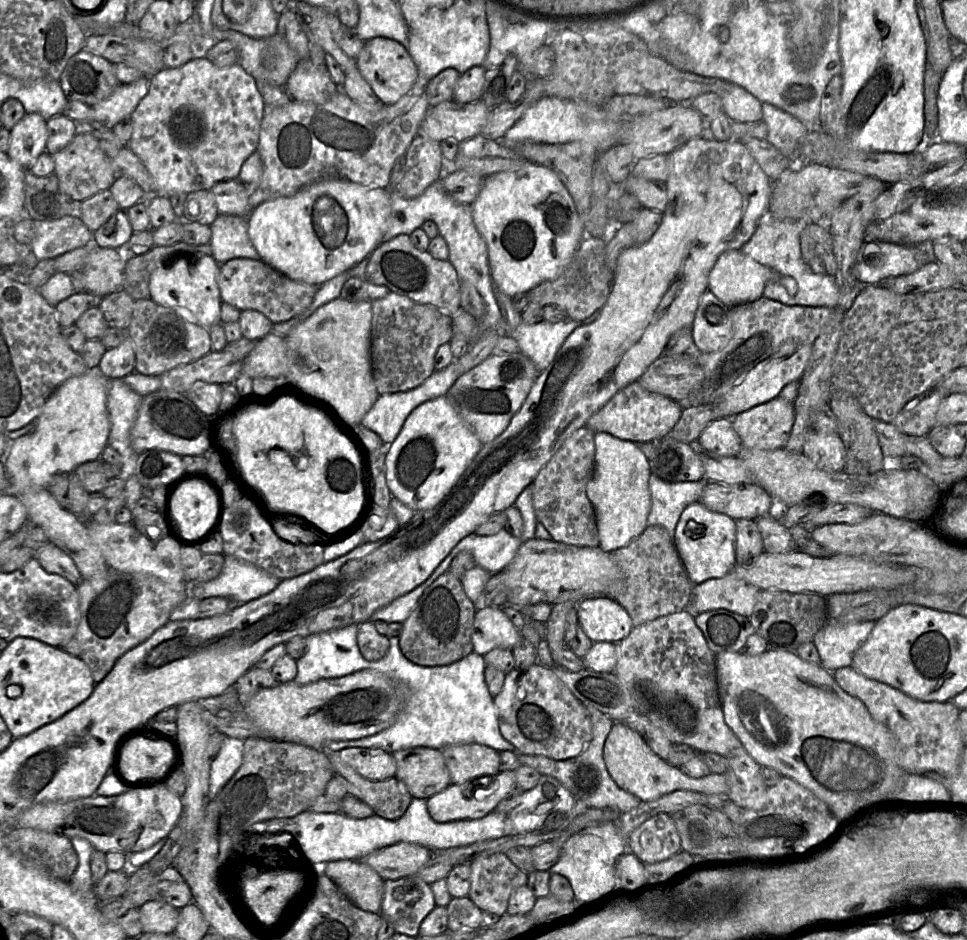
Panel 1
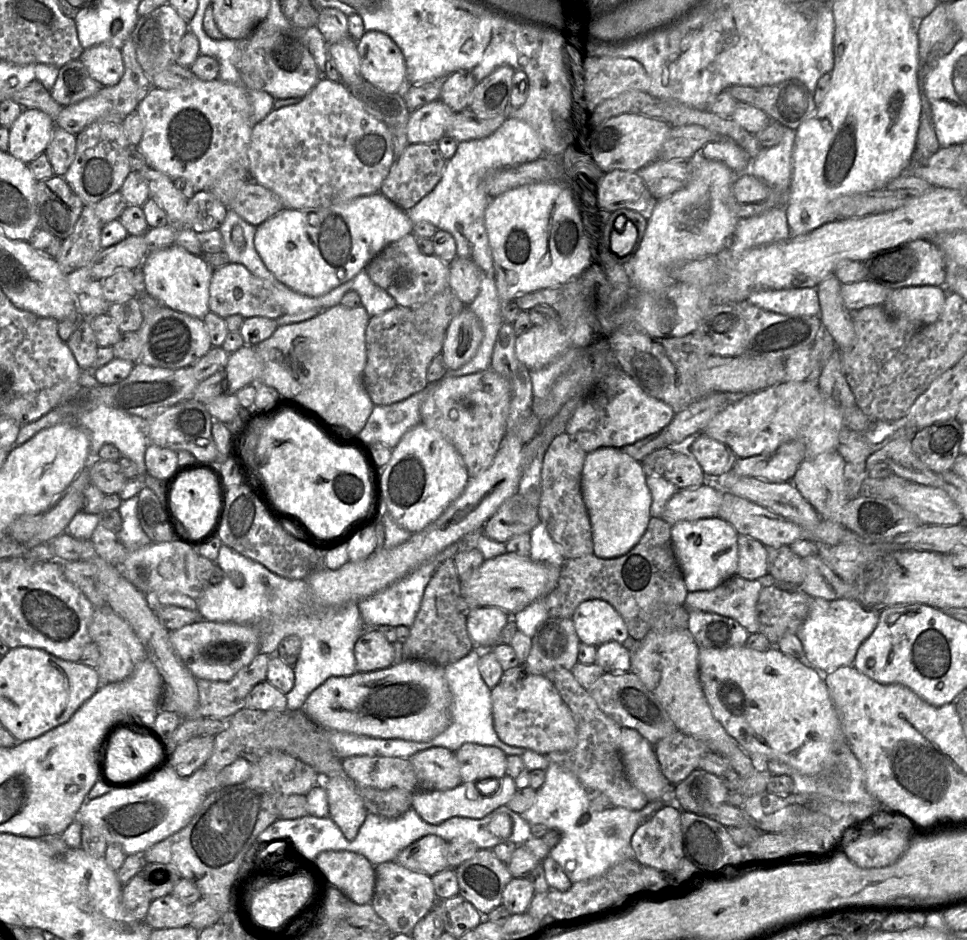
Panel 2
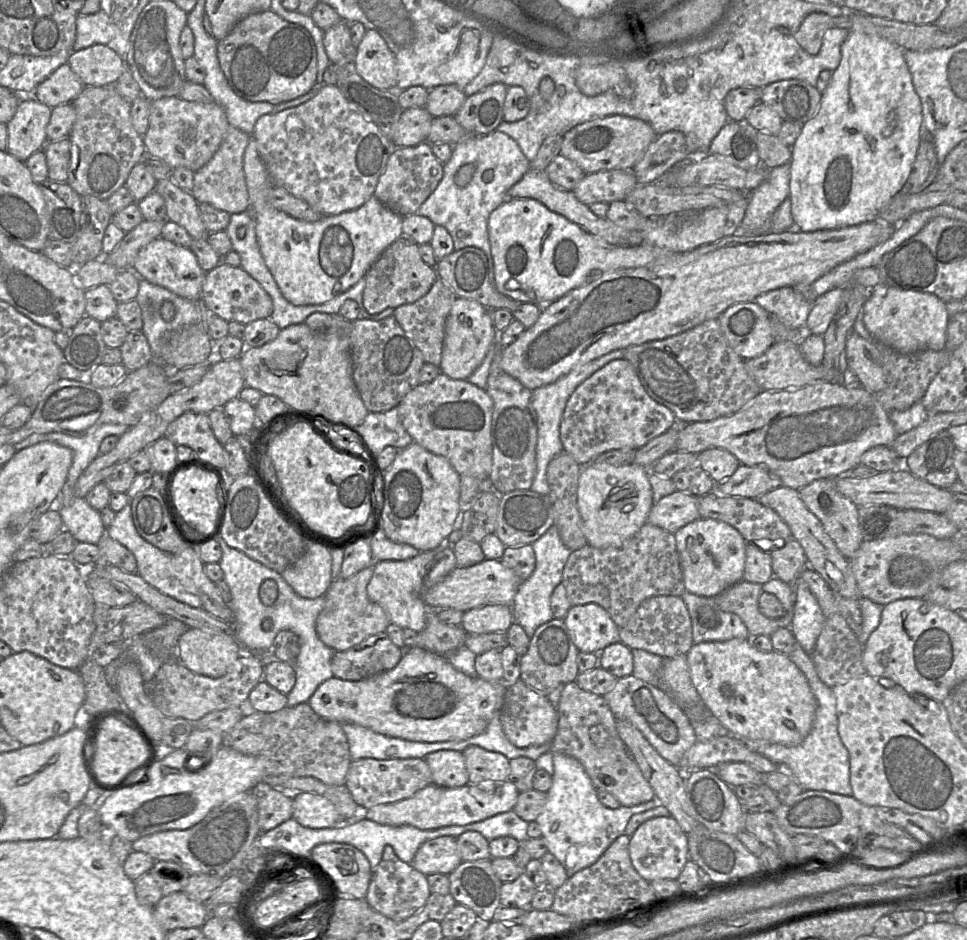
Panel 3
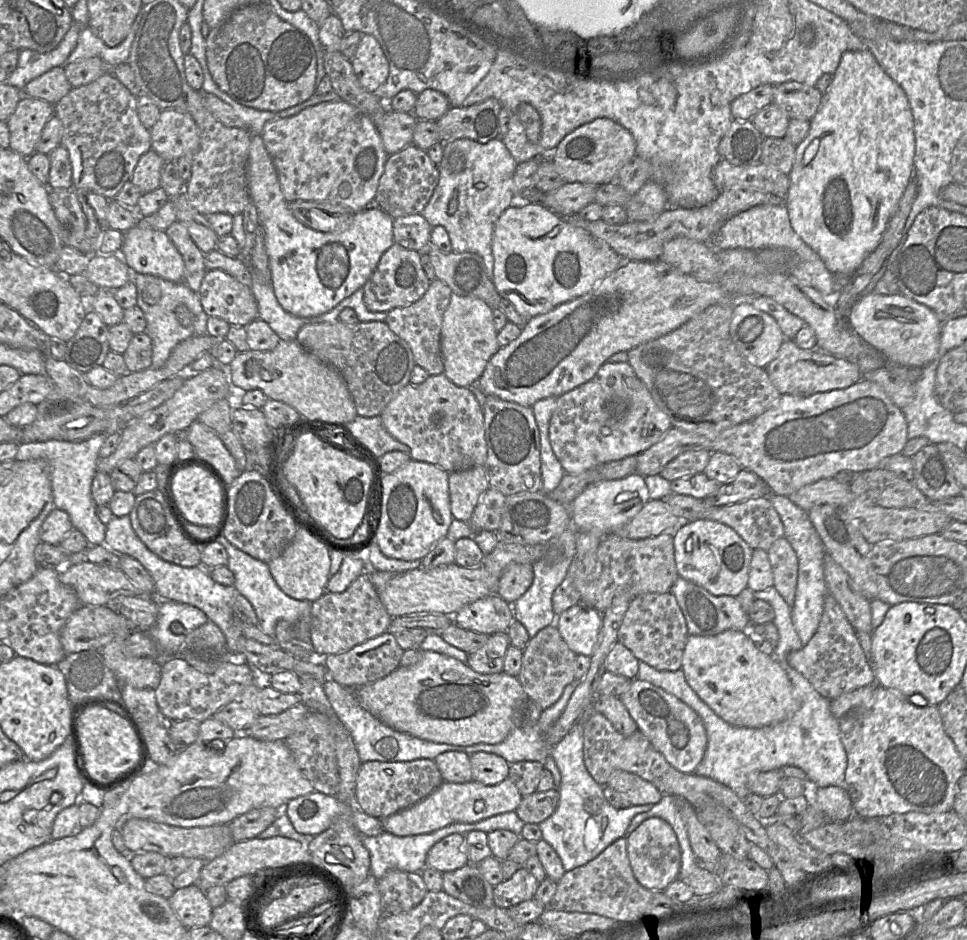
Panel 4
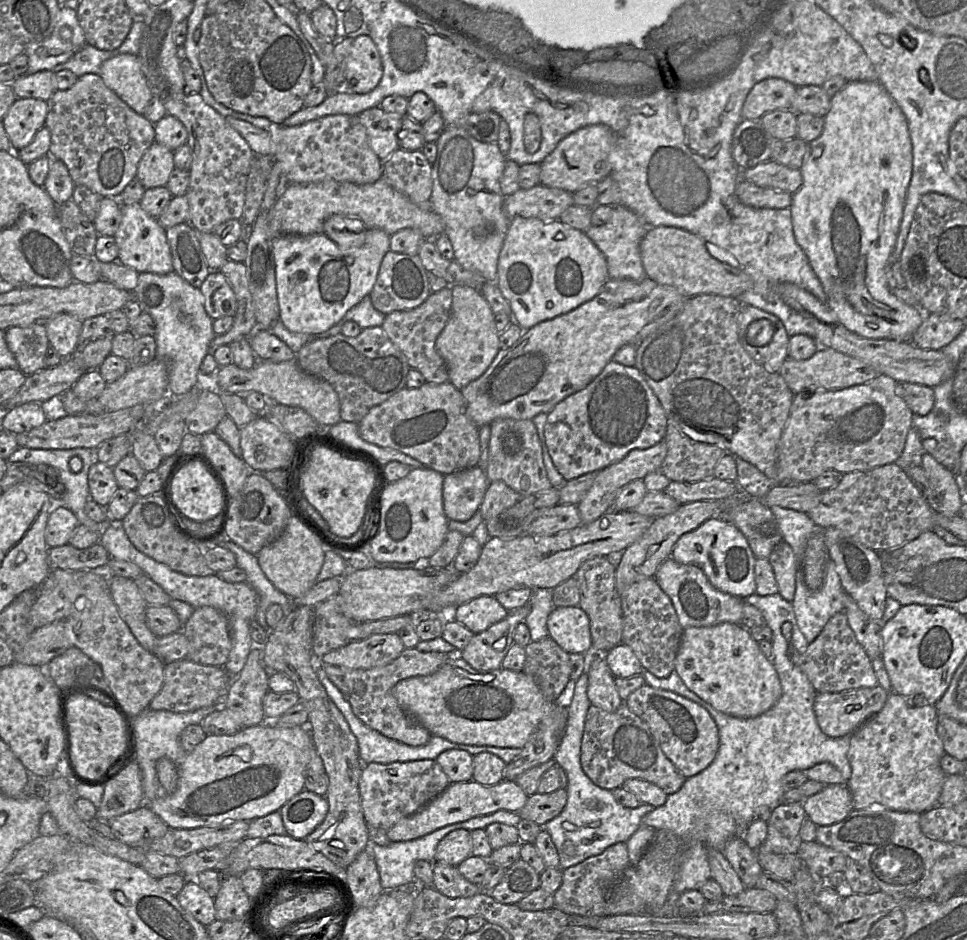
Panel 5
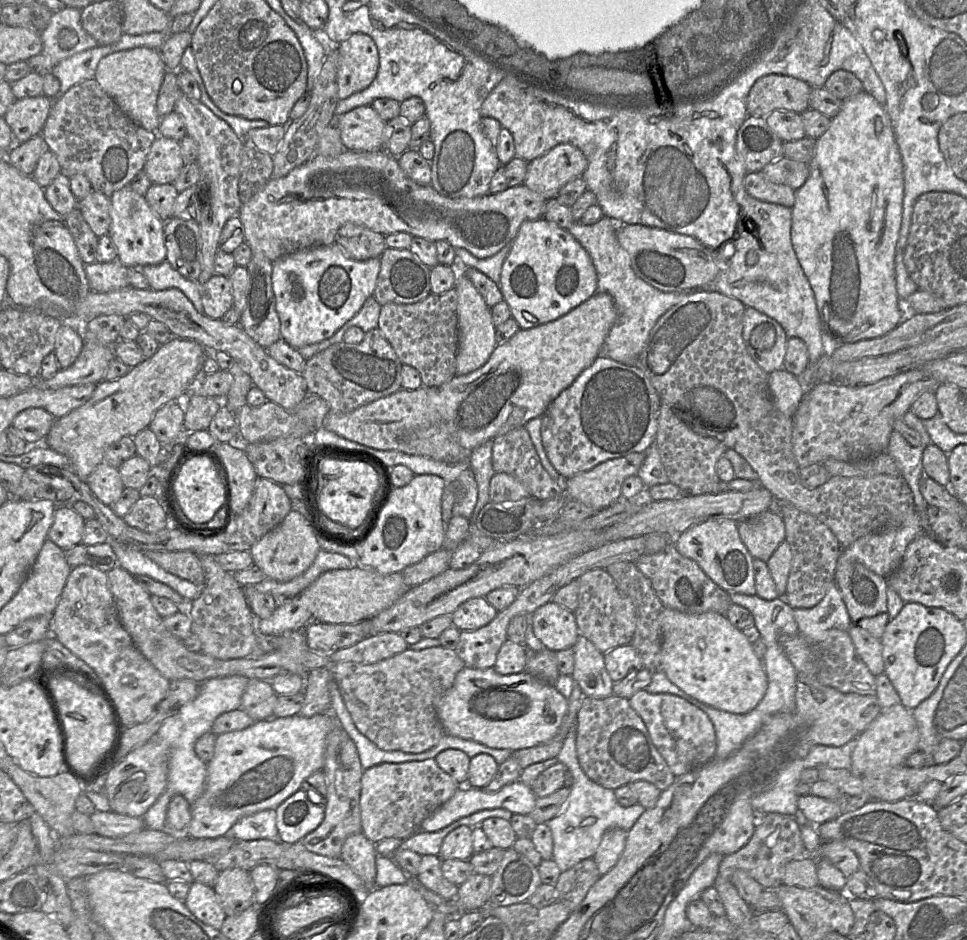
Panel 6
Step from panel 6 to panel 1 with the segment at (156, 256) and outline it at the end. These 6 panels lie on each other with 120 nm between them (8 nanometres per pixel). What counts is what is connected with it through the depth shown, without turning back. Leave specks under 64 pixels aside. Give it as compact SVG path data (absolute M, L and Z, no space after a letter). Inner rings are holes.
M178 254L167 260L164 265L157 267L150 276L150 299L155 303L172 308L187 319L209 329L220 321L221 298L218 286L219 263L208 255L180 256ZM177 257L170 265L169 261Z

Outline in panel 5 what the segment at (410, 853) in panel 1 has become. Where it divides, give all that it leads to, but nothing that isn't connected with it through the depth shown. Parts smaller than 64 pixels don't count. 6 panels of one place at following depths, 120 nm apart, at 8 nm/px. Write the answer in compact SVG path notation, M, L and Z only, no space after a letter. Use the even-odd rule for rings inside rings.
M458 829L447 834L438 843L435 861L457 867L471 855L471 832L465 829Z

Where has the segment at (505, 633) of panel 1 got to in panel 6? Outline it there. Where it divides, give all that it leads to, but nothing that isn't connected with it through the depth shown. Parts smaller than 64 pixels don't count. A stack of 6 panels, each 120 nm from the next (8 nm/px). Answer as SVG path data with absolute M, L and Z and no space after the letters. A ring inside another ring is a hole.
M478 597L461 604L450 617L452 625L460 631L474 631L489 624L497 614L485 597Z

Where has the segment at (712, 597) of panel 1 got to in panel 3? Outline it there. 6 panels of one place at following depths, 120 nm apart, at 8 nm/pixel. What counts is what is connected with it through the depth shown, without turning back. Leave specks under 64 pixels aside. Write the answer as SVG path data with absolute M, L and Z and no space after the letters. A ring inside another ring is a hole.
M741 580L714 596L718 608L724 612L738 615L747 627L750 637L772 635L777 629L789 628L793 614L786 613L778 619L764 616L758 607L762 585Z

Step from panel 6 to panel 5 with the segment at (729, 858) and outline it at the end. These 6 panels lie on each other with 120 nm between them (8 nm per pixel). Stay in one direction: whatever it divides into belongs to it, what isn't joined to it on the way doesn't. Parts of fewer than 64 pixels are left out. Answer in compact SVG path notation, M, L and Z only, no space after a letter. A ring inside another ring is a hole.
M802 803L780 804L772 811L767 822L767 837L758 850L762 853L797 855L803 842L799 831L806 817Z

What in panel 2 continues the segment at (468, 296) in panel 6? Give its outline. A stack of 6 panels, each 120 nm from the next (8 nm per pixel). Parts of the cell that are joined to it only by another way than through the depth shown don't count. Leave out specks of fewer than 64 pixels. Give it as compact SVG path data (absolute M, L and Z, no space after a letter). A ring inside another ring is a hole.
M464 307L449 323L441 354L447 370L456 370L469 362L481 343L483 331L477 316Z

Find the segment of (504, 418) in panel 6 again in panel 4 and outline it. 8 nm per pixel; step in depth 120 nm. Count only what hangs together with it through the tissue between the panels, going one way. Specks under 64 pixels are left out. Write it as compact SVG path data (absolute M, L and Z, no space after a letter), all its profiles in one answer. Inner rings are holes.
M623 260L623 264L600 280L586 294L562 303L549 312L528 319L521 334L490 358L476 381L486 395L532 405L543 398L559 397L589 381L598 369L615 353L629 351L645 342L665 335L714 304L734 304L738 298L730 296L717 282L706 282L661 261Z

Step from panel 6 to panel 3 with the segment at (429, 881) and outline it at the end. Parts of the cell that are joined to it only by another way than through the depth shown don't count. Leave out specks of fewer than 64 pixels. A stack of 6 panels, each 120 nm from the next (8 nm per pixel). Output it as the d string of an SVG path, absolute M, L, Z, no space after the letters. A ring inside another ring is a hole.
M491 859L462 861L449 875L450 894L457 902L473 910L479 919L494 920L500 906L502 882L495 875Z

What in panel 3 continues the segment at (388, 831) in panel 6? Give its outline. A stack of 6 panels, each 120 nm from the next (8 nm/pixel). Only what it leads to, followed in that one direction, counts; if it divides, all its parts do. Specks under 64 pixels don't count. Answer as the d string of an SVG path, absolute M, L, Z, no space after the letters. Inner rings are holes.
M362 758L352 761L346 775L346 787L360 810L388 804L412 797L432 784L430 768L423 758L377 760Z

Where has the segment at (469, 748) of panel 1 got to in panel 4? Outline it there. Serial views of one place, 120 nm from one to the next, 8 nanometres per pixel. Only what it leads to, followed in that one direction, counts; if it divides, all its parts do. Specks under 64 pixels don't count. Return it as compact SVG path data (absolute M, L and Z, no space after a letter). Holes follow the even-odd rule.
M477 752L470 755L472 781L494 786L509 776L510 764L494 753Z

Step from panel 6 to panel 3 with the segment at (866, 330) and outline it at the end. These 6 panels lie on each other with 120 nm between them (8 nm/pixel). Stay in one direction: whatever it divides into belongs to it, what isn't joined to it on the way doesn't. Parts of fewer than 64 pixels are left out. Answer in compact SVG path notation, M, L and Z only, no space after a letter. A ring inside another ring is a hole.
M850 31L841 45L840 64L833 72L825 91L821 94L816 115L802 126L800 135L791 146L789 199L794 225L801 232L814 232L878 220L881 209L894 195L901 191L911 173L922 136L922 122L921 100L914 89L911 73L904 58L904 50L885 39L869 36L858 31ZM893 287L882 294L869 291L861 310L861 319L875 341L902 354L923 350L940 351L945 347L949 314L946 303L933 294Z

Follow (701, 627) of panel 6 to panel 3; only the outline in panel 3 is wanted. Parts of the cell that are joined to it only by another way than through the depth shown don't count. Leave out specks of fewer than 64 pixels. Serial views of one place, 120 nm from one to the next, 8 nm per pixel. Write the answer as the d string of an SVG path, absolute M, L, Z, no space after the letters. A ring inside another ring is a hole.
M733 638L693 644L686 654L690 677L697 692L712 715L729 734L743 741L769 742L794 746L809 734L817 708L808 680L788 655L764 652L751 645L750 639Z

